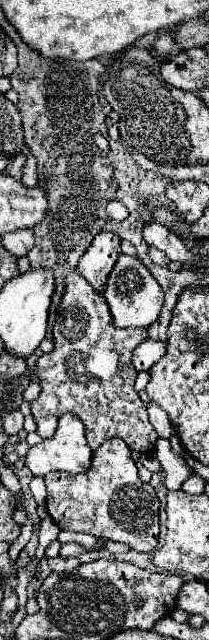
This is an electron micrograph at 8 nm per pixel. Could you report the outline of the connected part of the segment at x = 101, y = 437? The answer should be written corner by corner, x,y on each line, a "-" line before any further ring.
72,272
66,278
66,292
62,296
62,304
58,306
58,316
56,316
52,334
54,334
54,350
50,354
42,354
36,362
36,374
42,386
40,396
30,404
32,416
38,426
36,432
42,438
54,436
60,416
66,412
72,412
86,426
86,438
92,450
96,450
104,440
110,440
114,436
122,438
132,450
148,452
150,448
154,448
158,434
154,432
148,420
146,406
142,404
138,392
134,390
136,370
132,364
132,350
142,340
148,338
146,330
144,328
116,328
112,324
112,316
110,316
106,300
98,292
94,292
94,288
90,288
90,284
86,284
86,280
78,272

